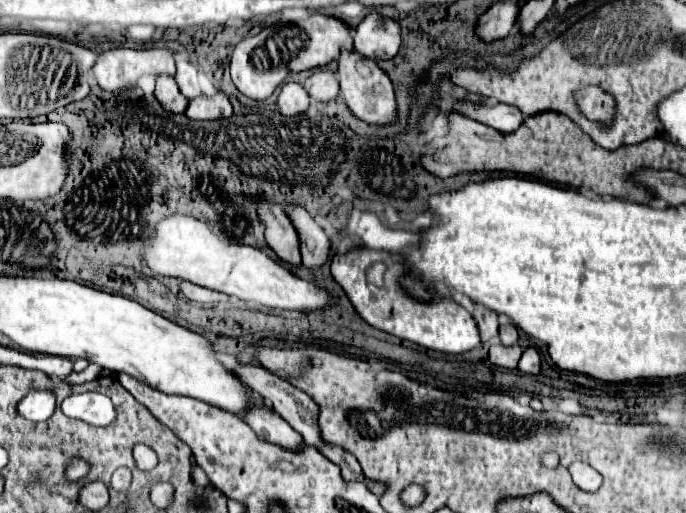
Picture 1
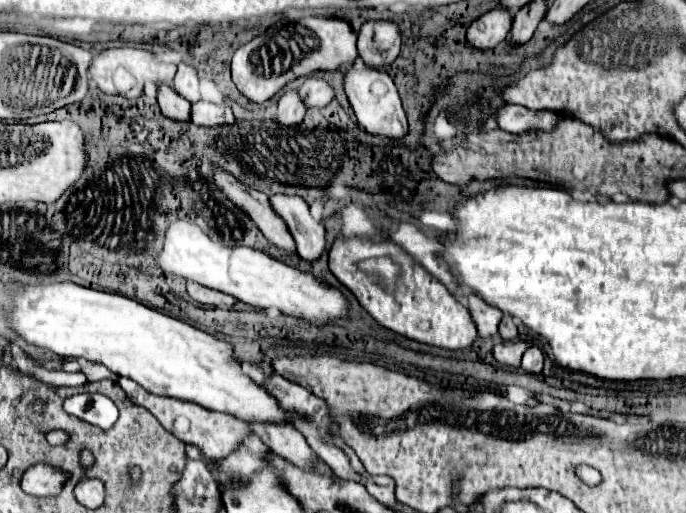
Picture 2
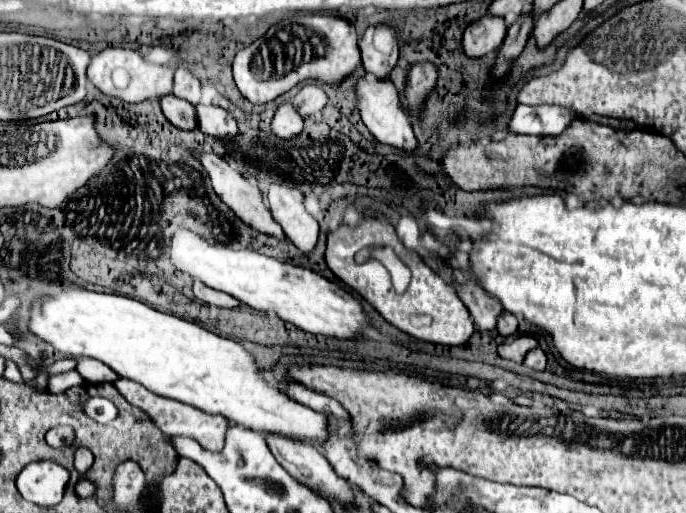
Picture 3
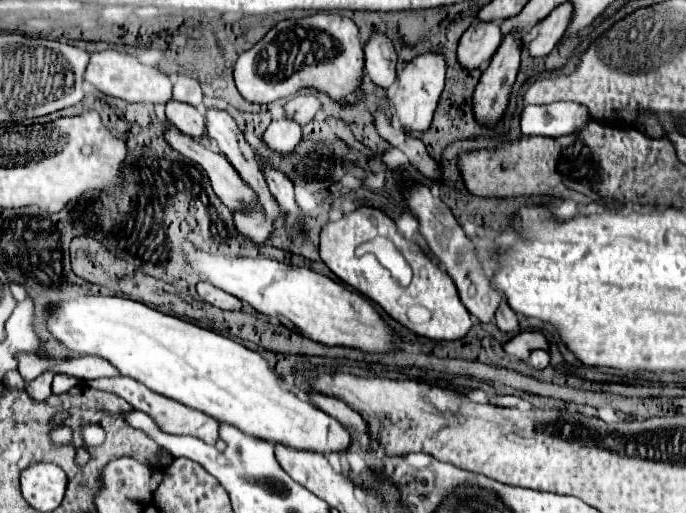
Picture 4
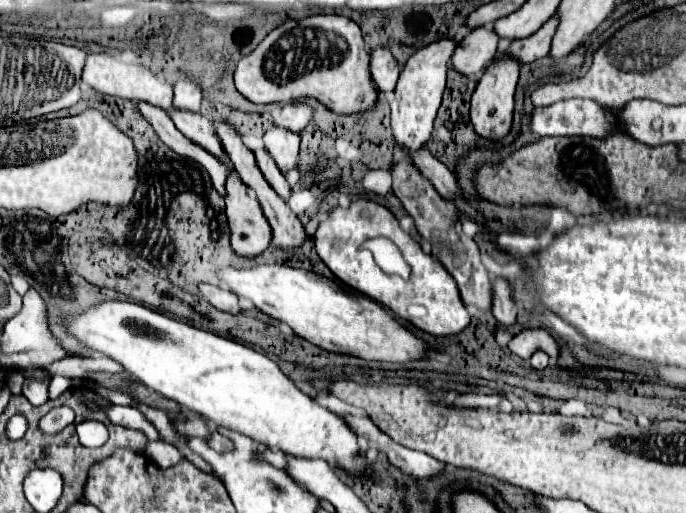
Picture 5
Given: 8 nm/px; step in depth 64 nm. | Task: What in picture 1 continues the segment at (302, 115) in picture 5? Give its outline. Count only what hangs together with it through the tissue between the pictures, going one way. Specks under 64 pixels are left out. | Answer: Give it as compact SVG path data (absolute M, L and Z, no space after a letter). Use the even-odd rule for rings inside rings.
M320 70L316 74L312 74L306 82L304 82L304 88L308 90L310 98L314 102L328 102L328 100L334 100L340 92L340 86L338 86L338 80L336 80L336 74L332 70Z

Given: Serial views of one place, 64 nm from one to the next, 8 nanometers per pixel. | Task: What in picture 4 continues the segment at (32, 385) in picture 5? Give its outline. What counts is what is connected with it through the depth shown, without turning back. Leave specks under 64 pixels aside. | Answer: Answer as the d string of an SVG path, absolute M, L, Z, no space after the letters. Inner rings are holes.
M46 370L36 380L32 380L30 384L26 384L26 390L30 392L30 396L34 400L44 400L44 398L50 396L50 382L52 382L52 378L54 378L54 372Z

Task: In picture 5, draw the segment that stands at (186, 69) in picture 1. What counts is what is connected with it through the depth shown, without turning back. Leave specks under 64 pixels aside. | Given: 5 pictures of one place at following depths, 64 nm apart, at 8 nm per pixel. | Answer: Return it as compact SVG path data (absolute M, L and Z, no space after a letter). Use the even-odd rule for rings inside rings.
M180 80L174 84L174 108L198 112L202 102L202 90L192 80Z

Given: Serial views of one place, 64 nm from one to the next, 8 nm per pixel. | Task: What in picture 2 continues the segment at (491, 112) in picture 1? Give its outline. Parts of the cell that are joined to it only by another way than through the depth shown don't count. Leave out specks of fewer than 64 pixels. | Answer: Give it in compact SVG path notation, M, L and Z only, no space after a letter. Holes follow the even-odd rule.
M506 104L496 112L496 124L500 130L510 132L510 134L522 134L526 130L534 130L534 128L544 128L544 130L552 130L556 126L556 118L560 114L550 112L550 110L540 110L540 112L532 112L528 108L522 106L514 106L514 104Z

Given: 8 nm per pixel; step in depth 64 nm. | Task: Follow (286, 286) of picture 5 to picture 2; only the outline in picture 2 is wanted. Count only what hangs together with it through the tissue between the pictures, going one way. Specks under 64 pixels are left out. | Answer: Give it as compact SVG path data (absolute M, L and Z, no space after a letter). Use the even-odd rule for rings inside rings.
M176 220L166 228L164 246L156 262L162 272L170 272L186 280L198 282L202 286L208 286L212 290L230 294L236 300L250 304L258 310L278 308L282 314L316 324L330 324L338 318L346 318L348 314L348 302L340 294L340 290L320 282L312 274L286 266L260 250L218 244L212 238L208 238L208 234L200 230L200 226L188 220Z

